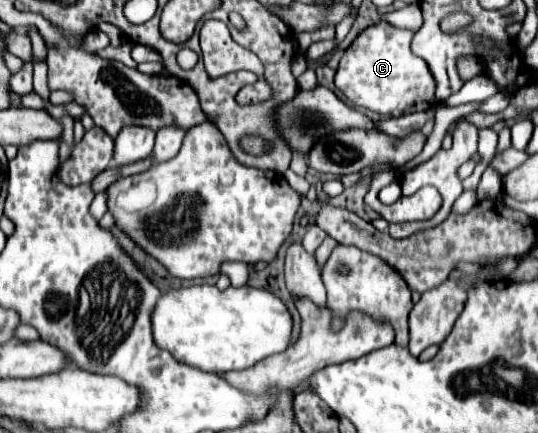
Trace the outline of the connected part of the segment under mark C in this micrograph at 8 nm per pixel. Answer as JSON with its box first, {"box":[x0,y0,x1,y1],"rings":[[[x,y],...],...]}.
{"box":[334,21,436,117],"rings":[[[378,21],[362,29],[350,47],[344,51],[334,85],[354,105],[370,109],[380,115],[402,117],[404,113],[426,111],[436,103],[432,73],[424,59],[410,51],[412,31],[392,27],[388,21]]]}

